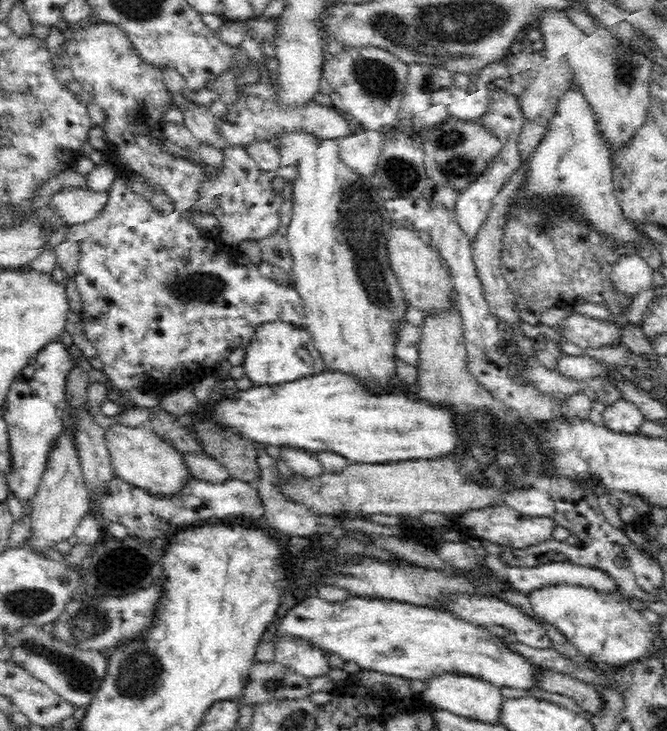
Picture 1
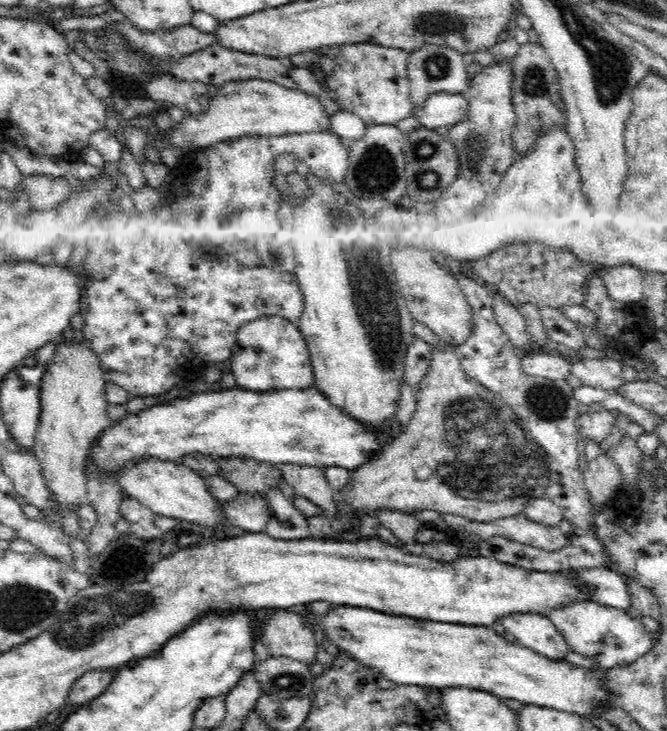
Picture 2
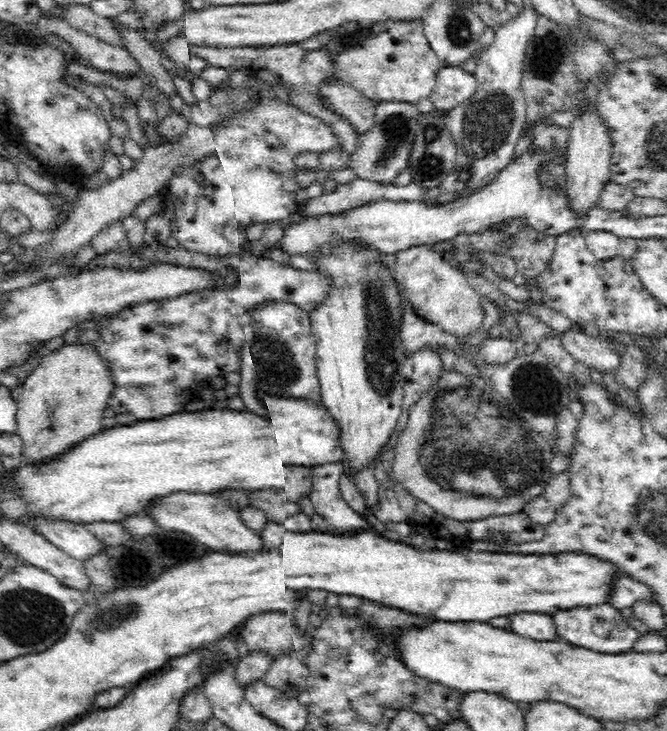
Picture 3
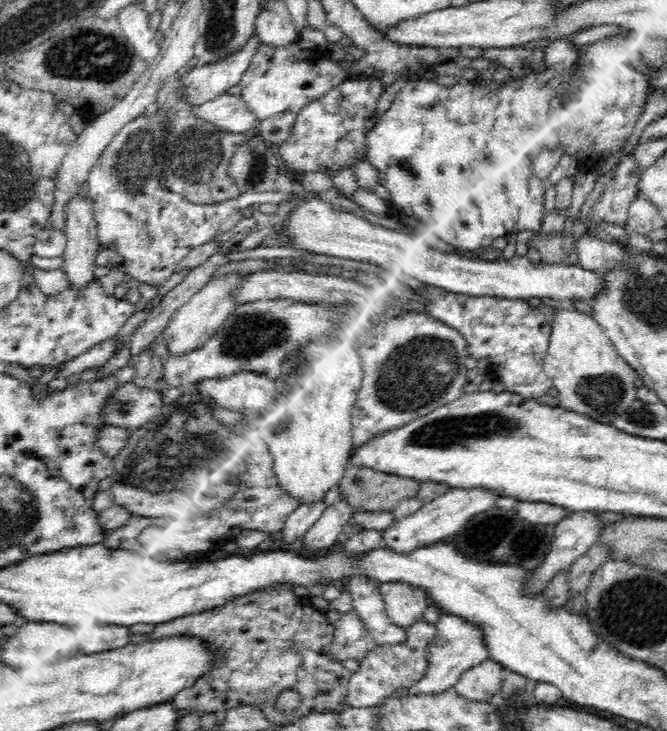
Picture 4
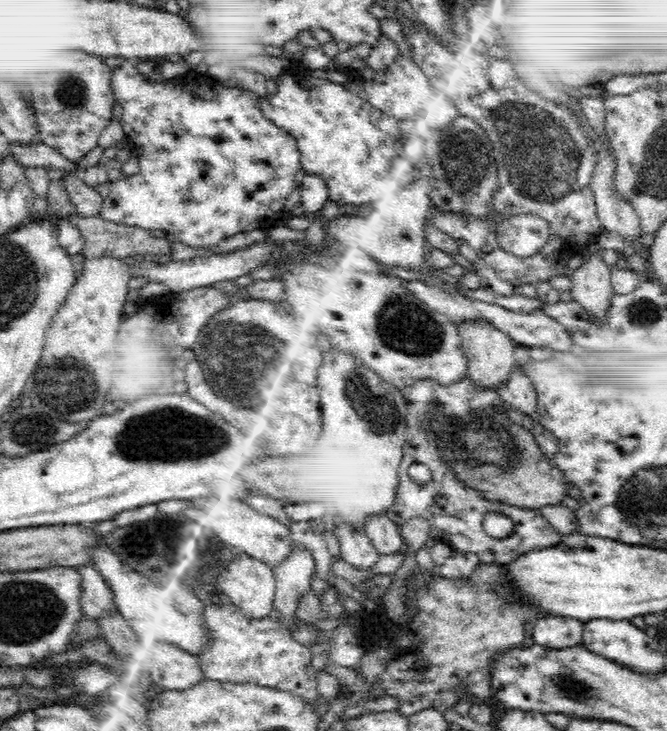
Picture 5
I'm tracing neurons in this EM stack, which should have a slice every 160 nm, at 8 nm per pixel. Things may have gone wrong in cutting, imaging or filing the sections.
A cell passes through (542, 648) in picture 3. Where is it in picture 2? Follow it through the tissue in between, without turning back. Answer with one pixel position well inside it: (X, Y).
(411, 651)

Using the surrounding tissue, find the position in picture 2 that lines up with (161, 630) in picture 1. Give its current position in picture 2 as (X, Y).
(158, 633)

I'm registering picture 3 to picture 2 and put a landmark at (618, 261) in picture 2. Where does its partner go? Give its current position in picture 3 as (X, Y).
(593, 227)

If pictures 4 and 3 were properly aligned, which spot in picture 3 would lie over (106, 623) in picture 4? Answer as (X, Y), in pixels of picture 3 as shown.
(537, 613)

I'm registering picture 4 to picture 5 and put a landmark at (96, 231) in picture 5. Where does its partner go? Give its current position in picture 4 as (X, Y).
(561, 239)

